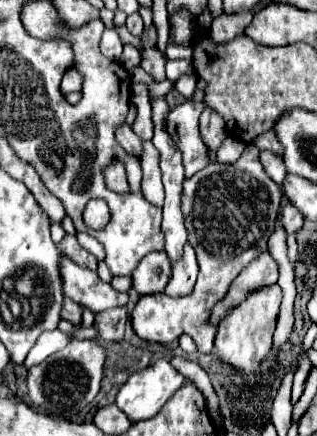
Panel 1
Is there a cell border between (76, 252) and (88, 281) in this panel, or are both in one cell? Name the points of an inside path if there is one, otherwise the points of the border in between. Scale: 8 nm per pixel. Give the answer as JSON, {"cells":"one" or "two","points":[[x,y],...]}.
{"cells":"two","points":[[60,253],[66,254],[71,260],[73,260],[73,262],[75,262],[75,264],[85,267],[86,269],[92,270],[93,272],[96,272]]}

